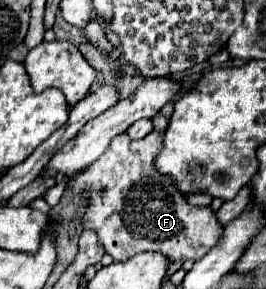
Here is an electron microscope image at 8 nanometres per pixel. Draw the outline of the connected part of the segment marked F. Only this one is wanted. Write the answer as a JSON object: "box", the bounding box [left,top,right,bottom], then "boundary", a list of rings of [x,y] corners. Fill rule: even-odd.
{"box":[69,130,223,262],"boundary":[[[153,130],[141,140],[131,140],[127,134],[115,136],[111,144],[107,146],[107,150],[103,152],[103,156],[69,182],[71,192],[89,192],[91,200],[83,216],[83,226],[85,228],[91,226],[93,230],[97,230],[99,242],[103,244],[105,252],[113,256],[115,262],[125,262],[139,252],[161,252],[169,260],[179,260],[179,258],[201,260],[211,250],[211,246],[215,246],[215,242],[221,238],[223,228],[219,226],[209,206],[207,208],[189,206],[185,196],[171,184],[159,188],[159,182],[163,180],[163,176],[155,172],[153,160],[163,148],[163,134],[165,132],[161,130]]]}

